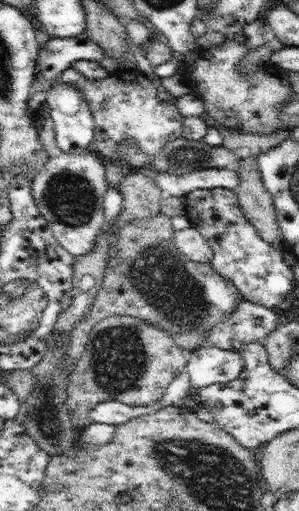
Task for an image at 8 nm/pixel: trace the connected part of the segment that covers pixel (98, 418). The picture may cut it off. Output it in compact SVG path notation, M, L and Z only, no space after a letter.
M108 400L97 403L90 412L90 417L94 423L103 423L111 426L122 425L138 415L154 413L161 407L160 402L147 406L131 406L118 400Z

